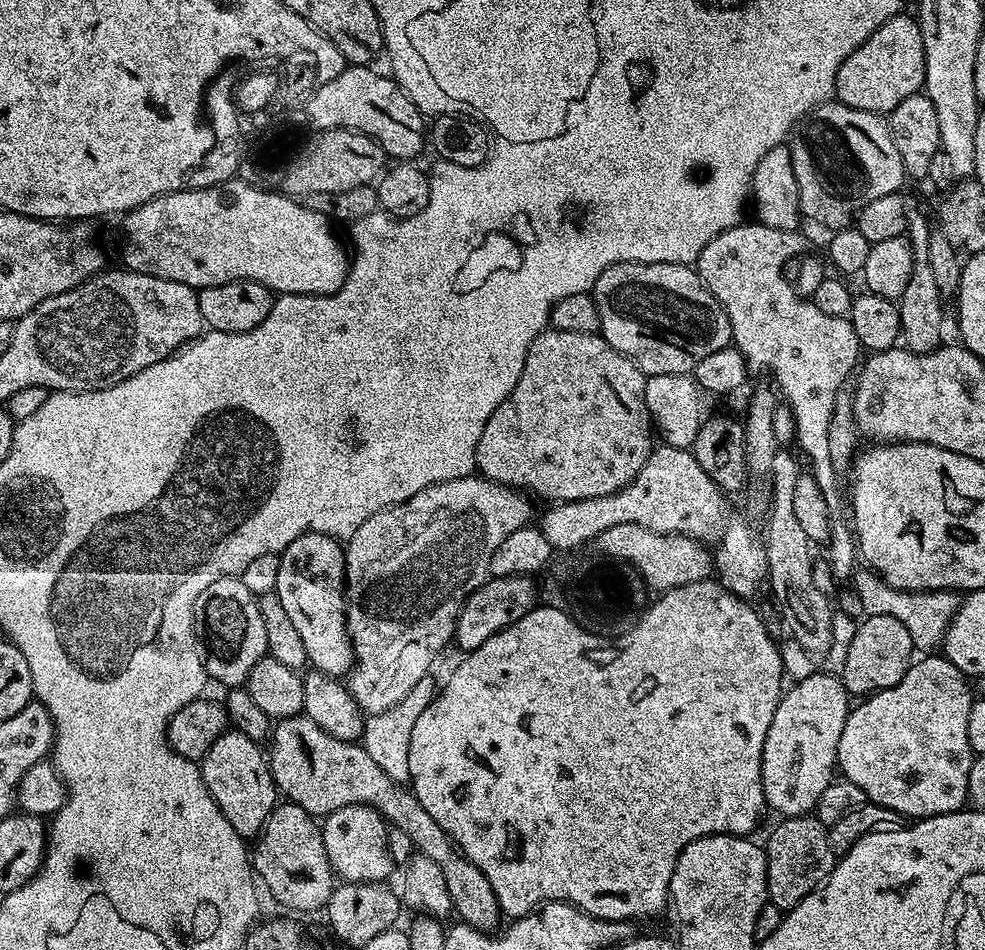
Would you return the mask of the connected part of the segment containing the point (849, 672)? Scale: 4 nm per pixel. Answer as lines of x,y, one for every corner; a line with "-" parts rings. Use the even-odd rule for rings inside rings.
893,615
863,617
847,647
847,658
840,665
840,677
849,695
869,696
889,689
905,677
914,663
916,647
910,632

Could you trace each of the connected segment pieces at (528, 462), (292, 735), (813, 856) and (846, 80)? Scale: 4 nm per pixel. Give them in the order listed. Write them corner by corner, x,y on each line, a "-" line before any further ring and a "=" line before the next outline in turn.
549,327
538,333
534,342
530,342
530,350
526,354
526,366
522,366
522,378
518,378
518,386
509,394
508,400
490,414
490,422
486,422
486,430
482,430
482,438
476,447
476,466
479,475
486,480
493,480
496,484
505,484
508,488
523,490
533,497
541,496
544,502
563,502
565,500
585,500
598,498
606,494
614,494
622,490
642,470
646,458
652,453
654,441
654,425
651,415
644,404
645,375
635,362
628,356
623,356
603,336
591,332
590,334
574,334
566,330
=
303,714
277,721
270,734
271,740
268,757
272,779
291,803
320,818
350,805
364,804
374,809
391,827
409,835
413,849
419,855
434,859
441,867
453,913
463,923
484,931
493,931
498,926
496,924
501,920
502,913
489,880
457,850
438,822
423,809
411,789
391,780
363,745
334,738
=
815,815
790,816
779,822
781,824
769,834
764,848
766,882
768,903
786,913
828,879
838,858
830,850
828,828
=
898,14
890,18
838,70
835,99
854,110
890,114
898,102
921,91
926,74
924,39
920,21
915,15

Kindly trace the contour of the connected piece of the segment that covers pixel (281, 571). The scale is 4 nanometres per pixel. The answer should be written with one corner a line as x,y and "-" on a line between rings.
308,532
294,538
286,550
279,553
278,582
276,597
282,602
287,616
294,621
302,643
306,645
308,664
317,672
337,678
347,677
352,671
352,640
348,637
348,623
344,617
344,549
341,541
321,532

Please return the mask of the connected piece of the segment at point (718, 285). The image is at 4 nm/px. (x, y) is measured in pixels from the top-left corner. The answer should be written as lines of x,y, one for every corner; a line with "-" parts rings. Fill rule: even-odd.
759,222
748,223
735,224
733,228
717,234
700,252
700,257
694,261
694,267
710,294
714,294
714,298
718,298
718,302
726,310
732,331
732,344
744,355
749,369
773,368
776,371
775,383
791,408
796,423
795,443
800,444
801,450
808,455
808,460
812,463
810,472
821,487
829,507
836,510
840,504
840,492
836,489
838,470
830,458
830,422
832,411
836,408
833,396
843,389
840,387
847,382
848,375
850,380
861,363
862,349
858,334
854,334
851,320
834,314
822,314
822,310
818,310
811,299
798,295
794,284
784,277
784,263
809,251
808,240
803,236
803,231
774,230
774,226

